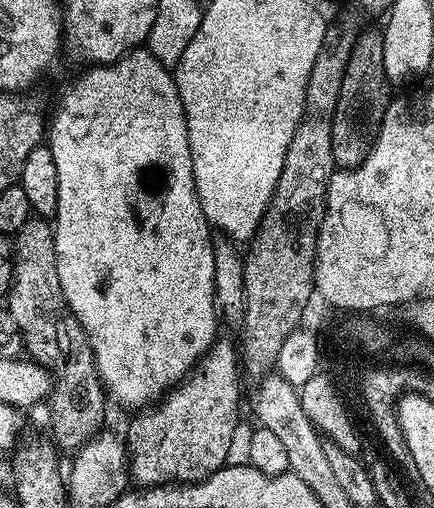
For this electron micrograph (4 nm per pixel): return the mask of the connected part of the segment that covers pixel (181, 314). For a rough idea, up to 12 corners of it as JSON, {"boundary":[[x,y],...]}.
{"boundary":[[91,66],[45,143],[57,278],[130,410],[217,339],[174,75]]}

